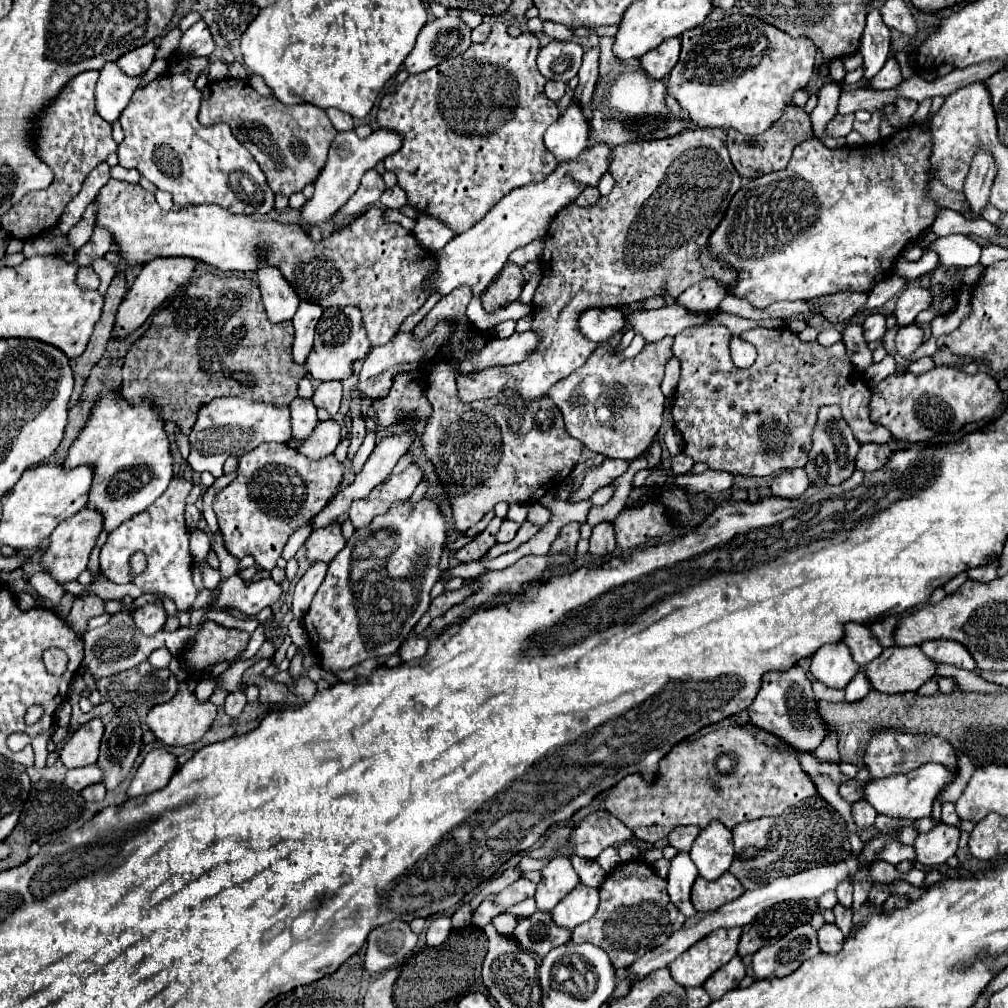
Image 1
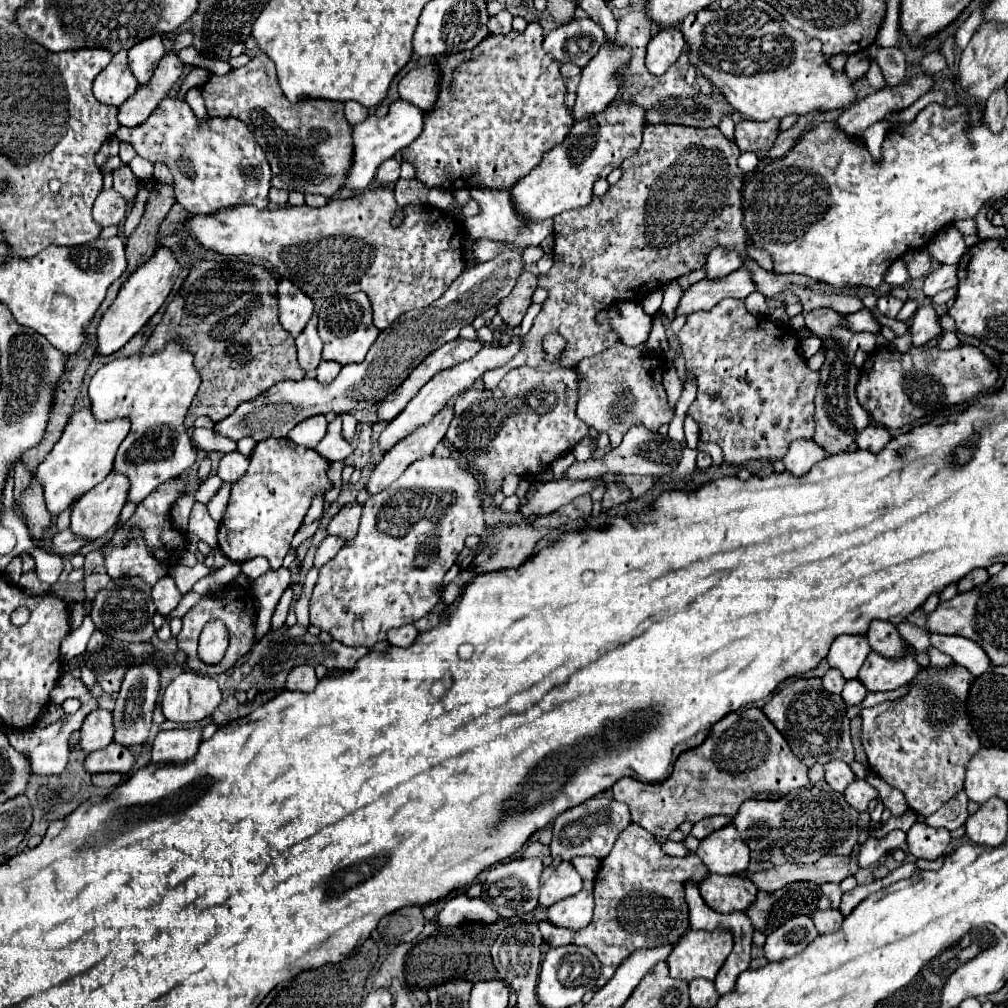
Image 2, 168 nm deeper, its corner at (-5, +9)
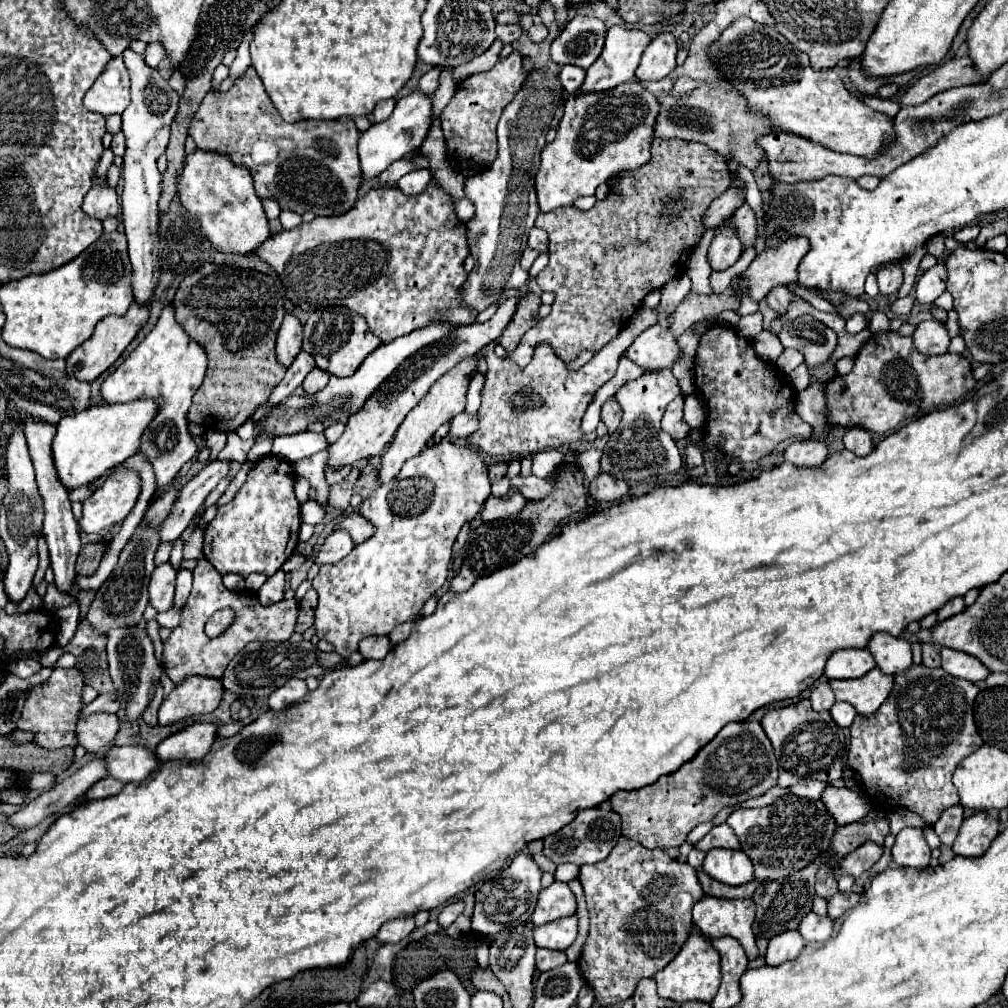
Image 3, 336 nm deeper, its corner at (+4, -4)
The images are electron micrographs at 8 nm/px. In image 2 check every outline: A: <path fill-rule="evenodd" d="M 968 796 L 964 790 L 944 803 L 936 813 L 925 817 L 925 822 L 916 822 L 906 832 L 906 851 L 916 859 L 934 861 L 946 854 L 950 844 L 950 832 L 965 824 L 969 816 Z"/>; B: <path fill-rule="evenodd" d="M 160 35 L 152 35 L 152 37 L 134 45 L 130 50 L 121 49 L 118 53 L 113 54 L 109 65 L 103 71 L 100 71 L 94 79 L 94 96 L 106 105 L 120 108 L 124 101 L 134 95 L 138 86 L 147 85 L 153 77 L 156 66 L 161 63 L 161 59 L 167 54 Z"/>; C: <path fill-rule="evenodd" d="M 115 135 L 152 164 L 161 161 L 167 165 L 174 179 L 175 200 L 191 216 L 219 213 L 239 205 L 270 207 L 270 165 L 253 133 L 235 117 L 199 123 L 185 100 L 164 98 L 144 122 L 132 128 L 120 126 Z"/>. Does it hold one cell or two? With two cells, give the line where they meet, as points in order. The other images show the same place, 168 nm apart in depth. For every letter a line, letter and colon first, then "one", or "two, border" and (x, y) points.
A: two, border (924, 822), (932, 826), (947, 828), (950, 831)
B: two, border (127, 50), (126, 59), (129, 69), (139, 85)
C: one

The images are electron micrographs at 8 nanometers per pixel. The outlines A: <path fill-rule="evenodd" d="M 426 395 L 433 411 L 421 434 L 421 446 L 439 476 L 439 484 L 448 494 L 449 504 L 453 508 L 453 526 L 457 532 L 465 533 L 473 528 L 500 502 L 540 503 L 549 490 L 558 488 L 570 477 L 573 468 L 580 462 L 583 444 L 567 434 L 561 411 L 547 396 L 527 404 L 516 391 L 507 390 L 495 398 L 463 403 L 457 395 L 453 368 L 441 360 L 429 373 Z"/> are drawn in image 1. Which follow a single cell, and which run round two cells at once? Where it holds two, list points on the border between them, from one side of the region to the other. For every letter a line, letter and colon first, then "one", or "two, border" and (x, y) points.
A: one

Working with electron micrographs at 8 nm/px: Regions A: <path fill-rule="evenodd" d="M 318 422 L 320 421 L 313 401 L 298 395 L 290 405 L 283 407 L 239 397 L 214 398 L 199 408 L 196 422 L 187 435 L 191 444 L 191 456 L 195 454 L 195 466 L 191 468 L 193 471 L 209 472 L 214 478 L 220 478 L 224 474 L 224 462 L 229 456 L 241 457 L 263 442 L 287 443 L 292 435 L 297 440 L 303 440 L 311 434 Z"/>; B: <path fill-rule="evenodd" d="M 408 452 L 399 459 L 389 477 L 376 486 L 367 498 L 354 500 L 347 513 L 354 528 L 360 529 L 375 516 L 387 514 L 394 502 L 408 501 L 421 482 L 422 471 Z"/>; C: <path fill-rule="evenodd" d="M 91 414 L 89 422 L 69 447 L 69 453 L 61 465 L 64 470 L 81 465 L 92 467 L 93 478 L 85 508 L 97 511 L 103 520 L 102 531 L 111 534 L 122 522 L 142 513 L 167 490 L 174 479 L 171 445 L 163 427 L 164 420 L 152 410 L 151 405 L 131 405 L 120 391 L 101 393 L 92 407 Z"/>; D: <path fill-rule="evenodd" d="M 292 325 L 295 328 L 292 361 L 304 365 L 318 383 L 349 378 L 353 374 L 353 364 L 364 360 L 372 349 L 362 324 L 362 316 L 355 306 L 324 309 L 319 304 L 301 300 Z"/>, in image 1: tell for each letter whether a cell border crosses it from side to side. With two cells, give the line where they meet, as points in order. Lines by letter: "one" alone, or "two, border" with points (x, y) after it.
A: two, border (290, 405), (289, 422), (292, 434)
B: one
C: one
D: two, border (324, 309), (316, 323), (311, 349), (305, 358), (304, 364)

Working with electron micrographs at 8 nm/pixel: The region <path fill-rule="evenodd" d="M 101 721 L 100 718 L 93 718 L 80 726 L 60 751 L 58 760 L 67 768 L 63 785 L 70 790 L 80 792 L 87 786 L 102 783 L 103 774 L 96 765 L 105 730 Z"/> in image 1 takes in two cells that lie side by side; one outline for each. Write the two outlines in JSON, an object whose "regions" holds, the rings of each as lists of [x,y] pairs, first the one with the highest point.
{"regions":[[[[93,718],[74,732],[72,738],[60,751],[59,759],[67,769],[83,768],[96,764],[104,725],[100,718]]],[[[96,764],[83,768],[67,769],[63,785],[67,786],[70,790],[80,792],[84,788],[87,788],[87,786],[102,783],[102,776],[102,771]]]]}

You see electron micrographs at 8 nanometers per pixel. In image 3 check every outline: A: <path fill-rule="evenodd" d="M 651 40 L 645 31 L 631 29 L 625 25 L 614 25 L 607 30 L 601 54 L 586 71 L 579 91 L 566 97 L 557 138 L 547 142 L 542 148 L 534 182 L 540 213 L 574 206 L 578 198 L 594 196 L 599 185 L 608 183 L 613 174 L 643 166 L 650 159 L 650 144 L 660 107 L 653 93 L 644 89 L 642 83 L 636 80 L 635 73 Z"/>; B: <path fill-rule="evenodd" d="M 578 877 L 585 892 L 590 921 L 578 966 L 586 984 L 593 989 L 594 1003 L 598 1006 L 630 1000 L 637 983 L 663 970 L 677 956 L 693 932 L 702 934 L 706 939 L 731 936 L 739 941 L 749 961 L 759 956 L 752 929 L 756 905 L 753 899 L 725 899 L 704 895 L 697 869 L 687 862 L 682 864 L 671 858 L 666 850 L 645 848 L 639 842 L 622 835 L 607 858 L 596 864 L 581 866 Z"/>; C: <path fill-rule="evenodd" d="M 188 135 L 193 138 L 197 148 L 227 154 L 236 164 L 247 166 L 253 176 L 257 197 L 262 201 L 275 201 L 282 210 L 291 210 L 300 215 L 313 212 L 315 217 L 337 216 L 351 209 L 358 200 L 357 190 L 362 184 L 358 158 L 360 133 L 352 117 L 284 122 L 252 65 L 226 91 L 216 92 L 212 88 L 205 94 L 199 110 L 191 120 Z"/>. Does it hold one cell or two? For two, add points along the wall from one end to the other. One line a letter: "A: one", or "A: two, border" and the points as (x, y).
A: two, border (635, 80), (624, 82), (602, 92), (575, 94)
B: two, border (703, 894), (691, 908), (691, 919), (695, 931)
C: one

